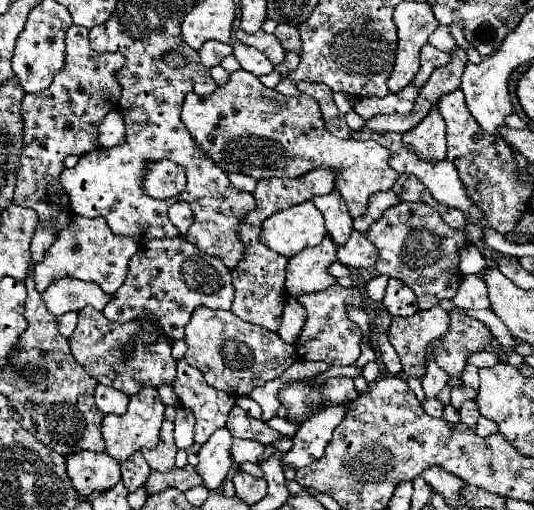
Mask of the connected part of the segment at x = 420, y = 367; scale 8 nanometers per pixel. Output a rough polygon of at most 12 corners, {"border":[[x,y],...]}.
{"border":[[435,305],[393,317],[389,341],[403,371],[421,379],[427,345],[447,333],[449,313]]}

